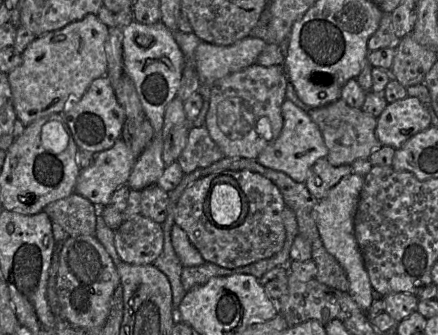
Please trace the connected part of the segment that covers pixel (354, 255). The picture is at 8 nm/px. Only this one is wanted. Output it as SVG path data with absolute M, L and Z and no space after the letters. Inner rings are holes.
M352 172L344 176L315 205L313 218L315 219L325 249L338 261L346 272L349 282L348 293L360 309L367 312L372 303L372 286L354 233L354 218L363 183L364 176L359 174Z

